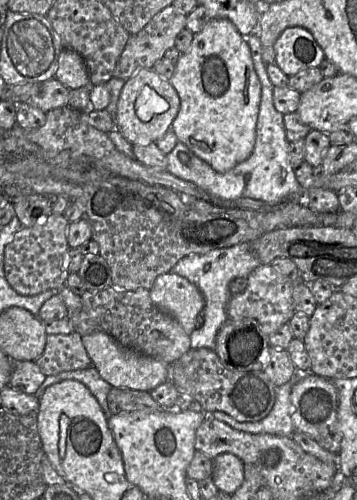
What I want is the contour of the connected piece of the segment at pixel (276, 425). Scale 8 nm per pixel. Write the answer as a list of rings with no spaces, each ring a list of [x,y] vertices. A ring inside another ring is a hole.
[[[296,370],[295,377],[286,384],[276,388],[276,400],[270,413],[258,422],[238,422],[224,412],[215,411],[212,417],[222,421],[235,430],[250,434],[271,434],[277,436],[292,436],[295,431],[292,423],[293,407],[290,396],[294,383],[303,374]]]

